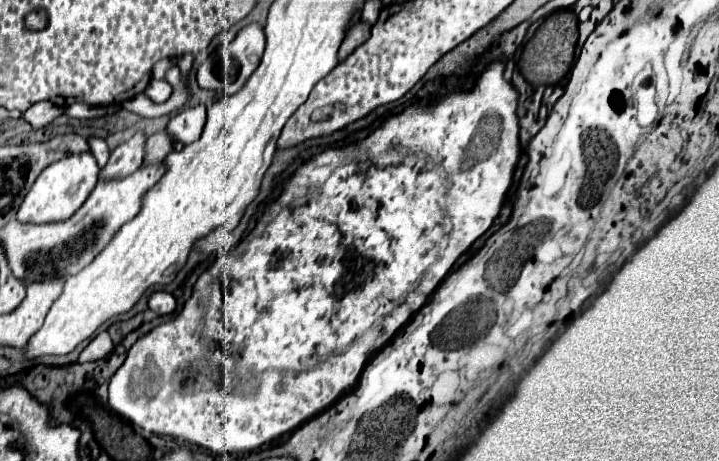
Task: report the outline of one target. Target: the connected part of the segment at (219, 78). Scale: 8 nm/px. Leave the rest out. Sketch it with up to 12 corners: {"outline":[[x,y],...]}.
{"outline":[[243,27],[197,69],[201,89],[233,95],[259,65],[263,27]]}

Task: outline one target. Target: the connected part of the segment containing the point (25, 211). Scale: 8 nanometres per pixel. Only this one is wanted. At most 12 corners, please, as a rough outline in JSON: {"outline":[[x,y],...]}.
{"outline":[[91,153],[45,167],[21,223],[69,219],[95,189]]}

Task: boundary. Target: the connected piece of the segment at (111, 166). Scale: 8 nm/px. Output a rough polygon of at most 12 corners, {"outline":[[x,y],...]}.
{"outline":[[139,131],[111,153],[101,175],[131,175],[143,165],[145,133]]}

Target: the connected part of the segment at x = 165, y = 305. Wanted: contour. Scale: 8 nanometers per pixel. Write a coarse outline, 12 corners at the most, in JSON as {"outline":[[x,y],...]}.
{"outline":[[157,291],[149,297],[149,309],[171,315],[177,307],[173,295]]}

